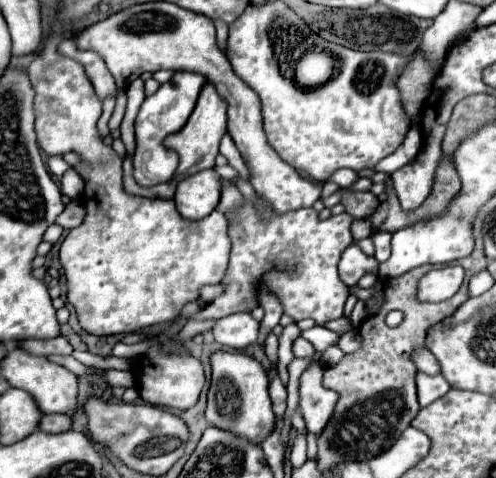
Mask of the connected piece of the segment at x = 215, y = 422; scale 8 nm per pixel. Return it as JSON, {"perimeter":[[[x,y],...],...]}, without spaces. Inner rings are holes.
{"perimeter":[[[217,350],[211,354],[211,386],[207,392],[205,418],[211,426],[223,426],[223,430],[233,430],[241,438],[261,444],[275,426],[275,414],[271,410],[271,400],[267,394],[269,378],[263,366],[243,354]]]}

